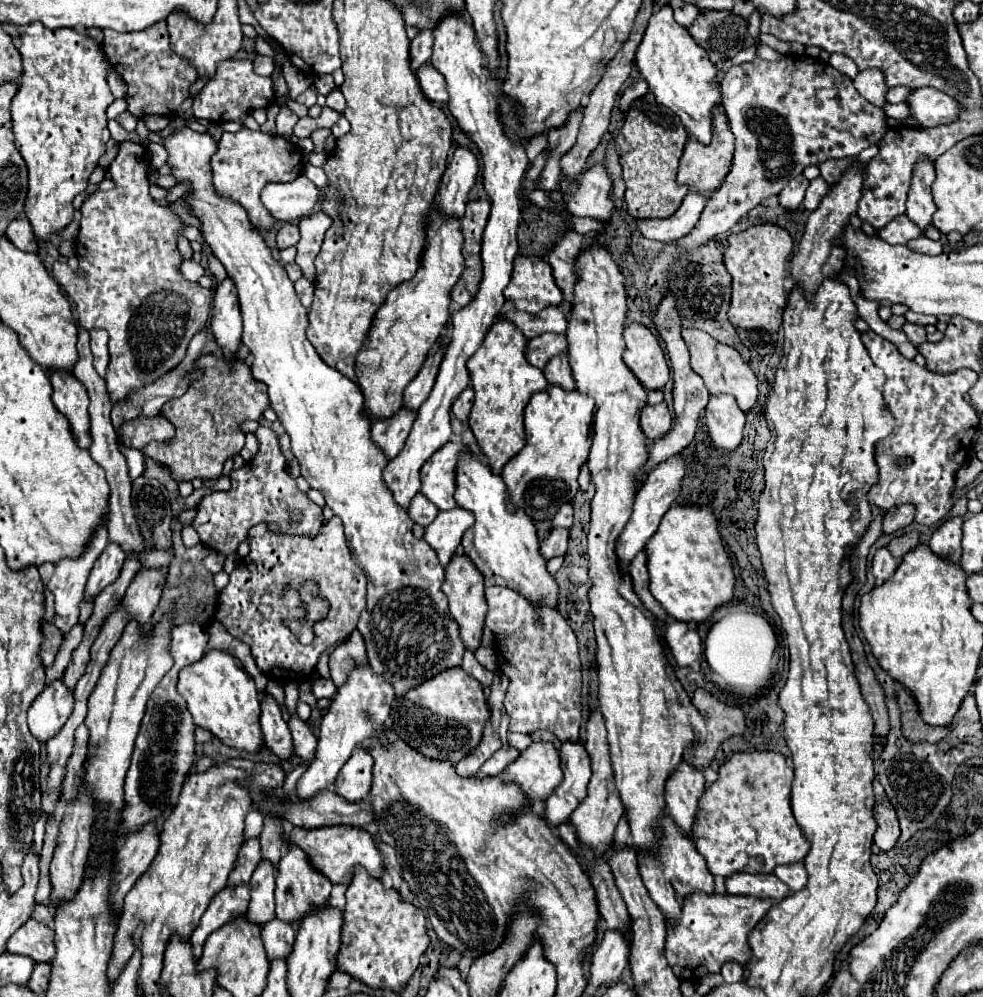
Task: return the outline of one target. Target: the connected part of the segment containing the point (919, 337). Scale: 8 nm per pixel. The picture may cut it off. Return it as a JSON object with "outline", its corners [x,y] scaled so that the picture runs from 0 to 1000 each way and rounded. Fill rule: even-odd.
{"outline":[[[921,324],[921,326],[919,326],[919,332],[921,332],[921,336],[925,338],[925,342],[927,342],[929,346],[937,346],[937,344],[943,342],[943,340],[941,340],[941,328],[937,328],[937,326]]]}

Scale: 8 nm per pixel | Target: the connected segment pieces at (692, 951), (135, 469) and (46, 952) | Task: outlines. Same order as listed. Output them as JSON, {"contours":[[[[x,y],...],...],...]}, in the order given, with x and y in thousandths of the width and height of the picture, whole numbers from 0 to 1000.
{"contours":[[[[713,894],[699,898],[693,908],[693,918],[677,922],[677,960],[687,980],[691,980],[691,984],[701,984],[701,976],[703,980],[731,976],[740,964],[758,968],[764,960],[760,938],[784,912],[784,908],[786,906],[782,902],[770,902],[766,898],[729,898]]],[[[121,448],[123,454],[127,456],[129,460],[129,466],[131,466],[131,478],[133,480],[139,480],[143,474],[145,474],[145,454],[139,452],[139,450],[131,450],[131,448]]],[[[30,922],[25,928],[21,928],[21,932],[11,938],[7,954],[32,960],[36,966],[50,966],[56,956],[54,932]]]]}

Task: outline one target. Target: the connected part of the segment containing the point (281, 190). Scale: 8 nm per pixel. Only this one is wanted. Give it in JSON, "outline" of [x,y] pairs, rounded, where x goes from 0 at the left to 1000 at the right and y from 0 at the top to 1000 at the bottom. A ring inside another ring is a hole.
{"outline":[[[308,176],[296,184],[274,184],[266,192],[266,204],[282,222],[304,222],[325,206],[325,190]]]}

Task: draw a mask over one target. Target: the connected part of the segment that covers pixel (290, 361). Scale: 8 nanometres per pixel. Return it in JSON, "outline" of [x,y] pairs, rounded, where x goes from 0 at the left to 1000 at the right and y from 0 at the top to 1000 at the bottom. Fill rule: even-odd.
{"outline":[[[182,127],[166,139],[166,147],[172,155],[170,165],[174,168],[174,174],[180,180],[188,180],[188,184],[192,184],[188,204],[194,214],[204,222],[202,232],[209,244],[227,264],[231,278],[241,288],[247,316],[247,344],[257,356],[255,376],[274,388],[276,408],[280,410],[286,426],[296,438],[296,450],[304,462],[306,478],[318,490],[325,490],[329,494],[333,509],[351,527],[351,539],[357,559],[373,579],[373,609],[365,619],[363,631],[371,641],[373,661],[377,669],[394,683],[398,683],[402,697],[408,699],[420,687],[426,687],[428,683],[453,671],[469,667],[469,659],[473,655],[473,649],[469,647],[465,635],[465,625],[461,623],[461,619],[457,619],[455,603],[449,595],[451,569],[445,563],[445,555],[440,555],[440,551],[436,551],[432,543],[424,543],[420,539],[420,523],[416,523],[416,515],[400,507],[400,496],[396,494],[396,490],[392,490],[392,484],[388,482],[394,460],[377,442],[377,422],[369,416],[369,394],[365,386],[347,376],[343,370],[331,366],[329,360],[322,356],[310,336],[312,310],[306,306],[298,290],[298,282],[292,278],[284,262],[278,260],[276,250],[270,246],[266,234],[253,222],[251,212],[245,210],[247,206],[233,198],[221,196],[221,190],[215,182],[215,157],[221,151],[221,143],[217,141],[217,137],[213,133],[200,133],[192,127]]]}

